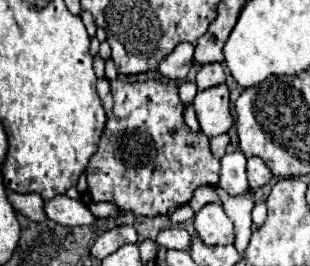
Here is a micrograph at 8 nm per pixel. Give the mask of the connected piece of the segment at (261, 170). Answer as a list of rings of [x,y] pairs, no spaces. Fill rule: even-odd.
[[[250,157],[248,159],[248,183],[252,189],[258,189],[262,185],[266,185],[272,179],[270,169],[264,165],[264,161],[260,157]]]

